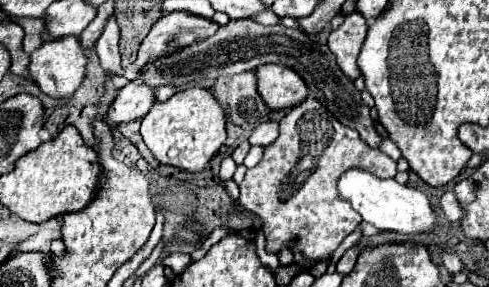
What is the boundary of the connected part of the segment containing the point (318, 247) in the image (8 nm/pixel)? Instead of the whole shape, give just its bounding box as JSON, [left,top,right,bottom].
[240,96,397,260]

